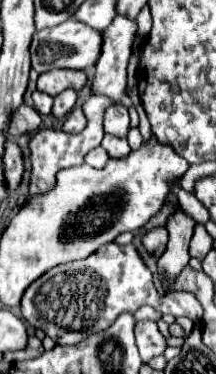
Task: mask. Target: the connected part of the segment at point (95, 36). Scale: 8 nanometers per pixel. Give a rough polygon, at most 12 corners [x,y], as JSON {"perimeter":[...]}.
{"perimeter":[[69,19],[37,31],[31,65],[91,69],[103,33]]}

